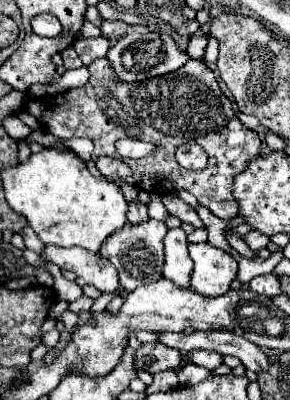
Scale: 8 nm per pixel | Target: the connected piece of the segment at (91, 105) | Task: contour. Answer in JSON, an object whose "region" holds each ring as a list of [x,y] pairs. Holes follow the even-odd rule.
{"region":[[[105,57],[89,63],[89,73],[87,85],[69,89],[67,95],[59,93],[55,97],[29,99],[27,111],[45,131],[61,139],[89,137],[95,145],[93,161],[101,155],[117,157],[115,143],[125,137],[155,143],[157,147],[151,155],[143,159],[123,159],[133,169],[133,179],[139,189],[159,195],[185,189],[219,219],[231,221],[237,217],[239,209],[231,195],[233,177],[259,155],[261,139],[237,119],[231,101],[221,93],[213,71],[203,61],[191,59],[179,71],[139,83],[117,79]],[[189,141],[201,145],[209,155],[209,165],[201,171],[183,169],[175,161],[175,149]]]}

